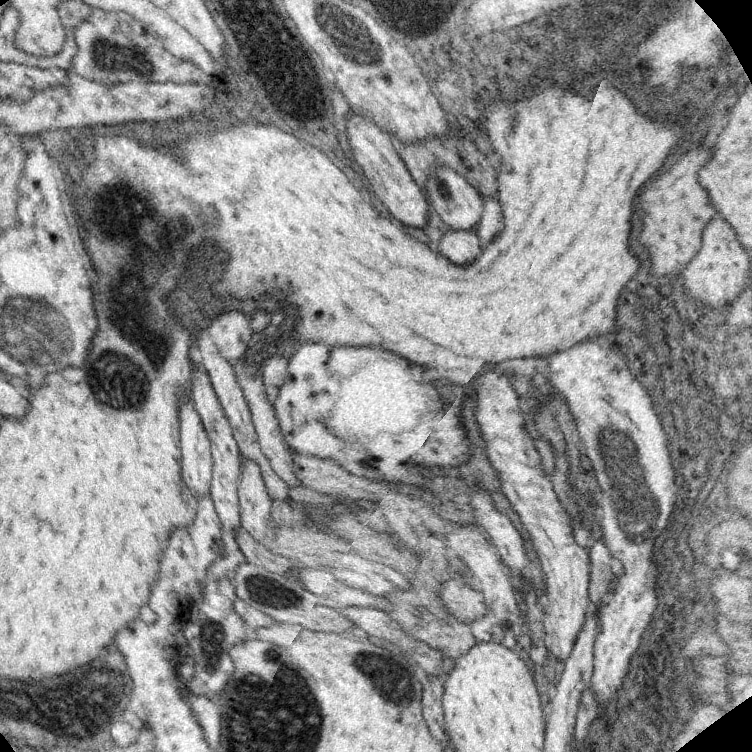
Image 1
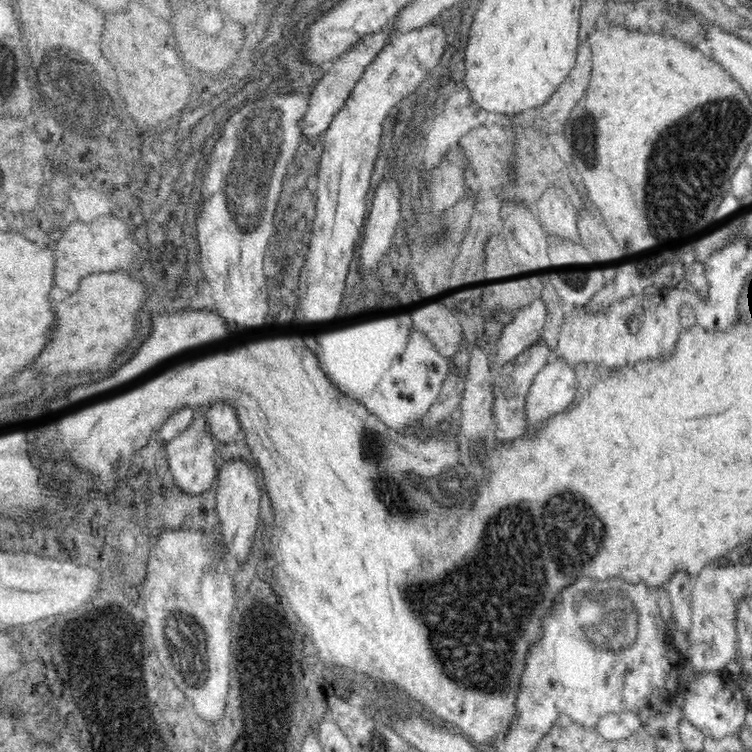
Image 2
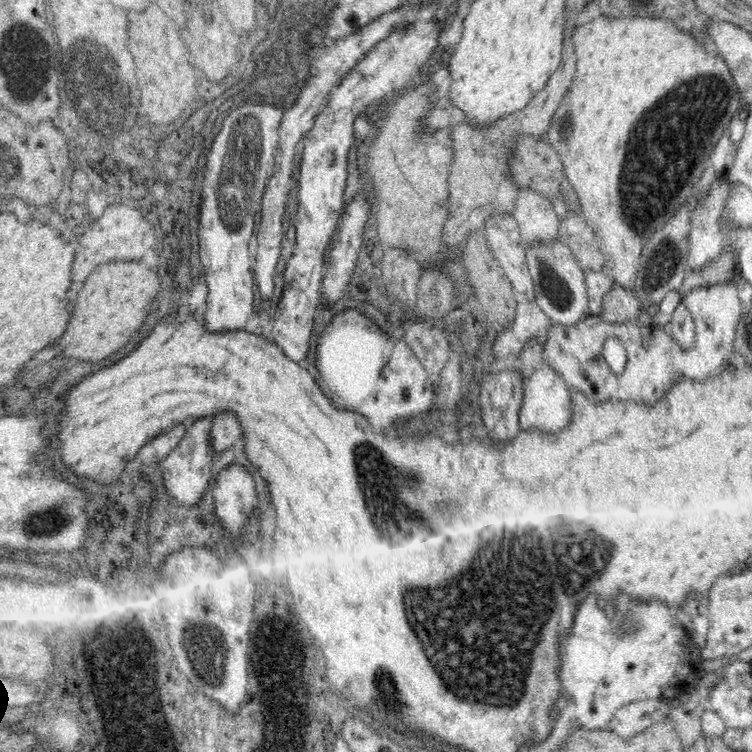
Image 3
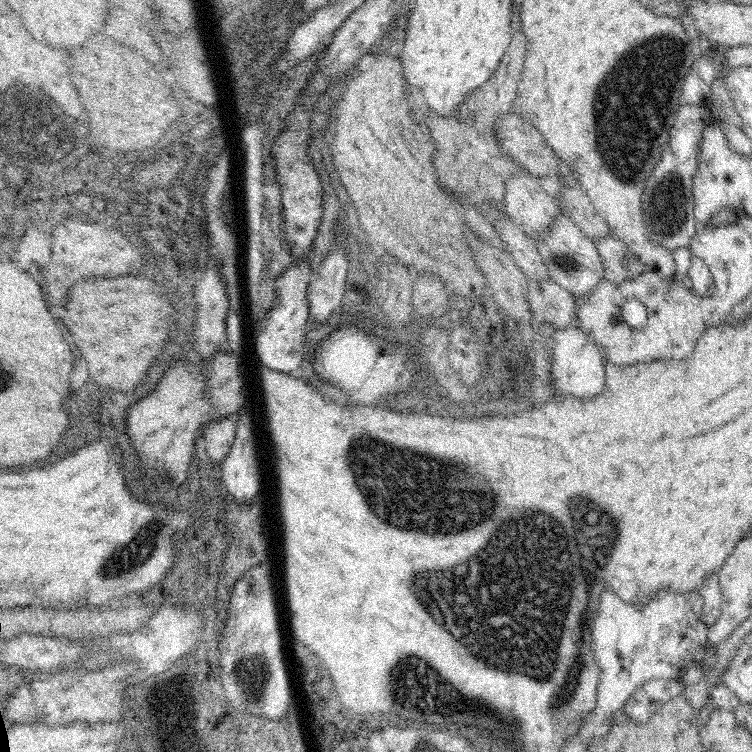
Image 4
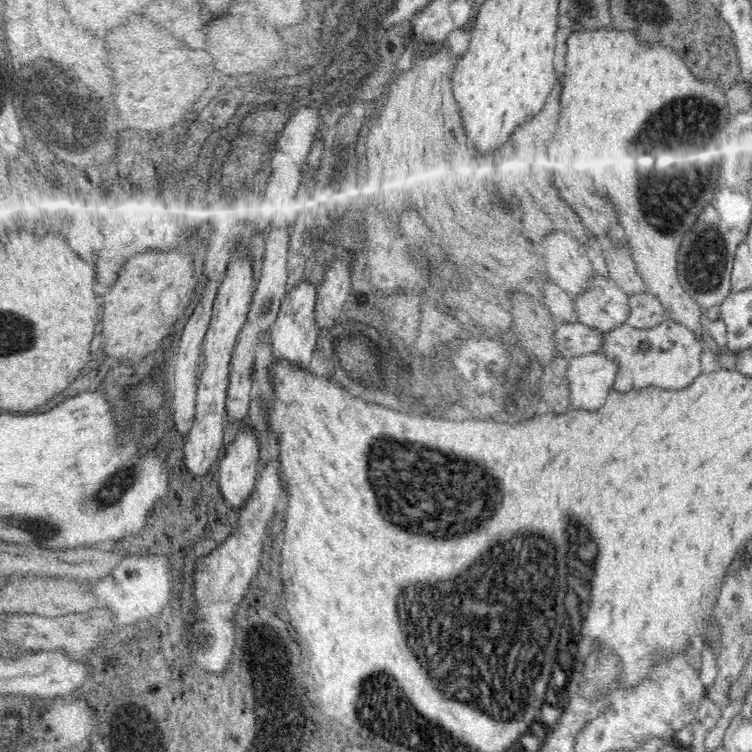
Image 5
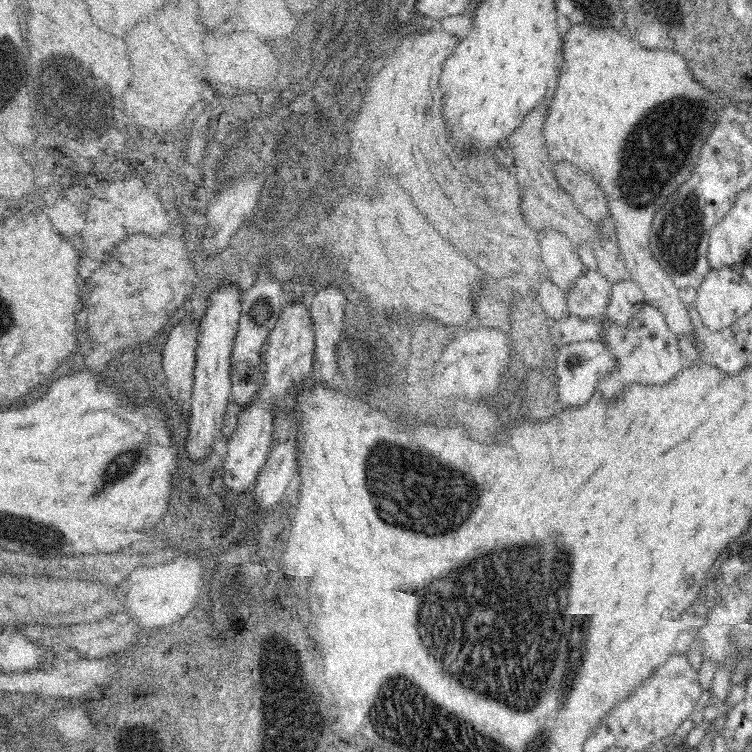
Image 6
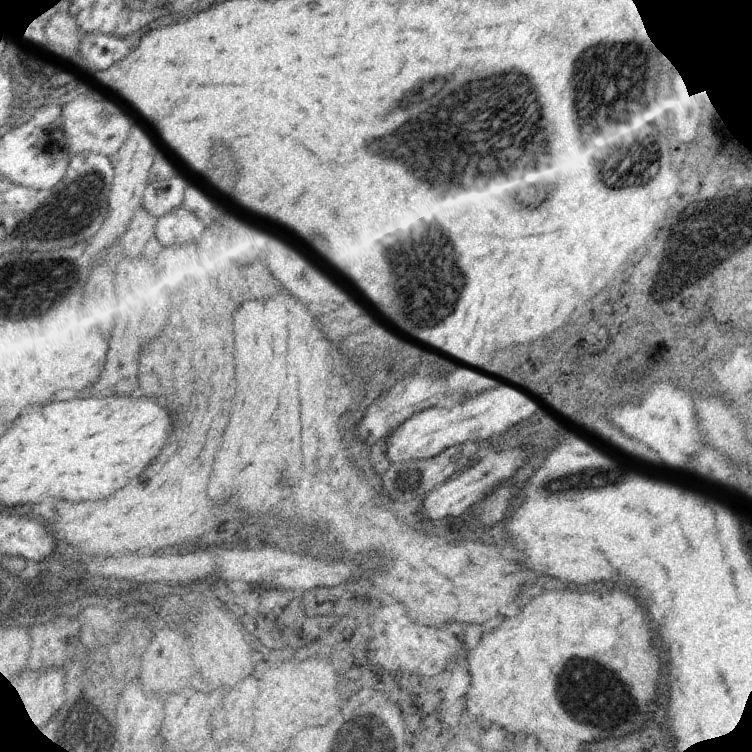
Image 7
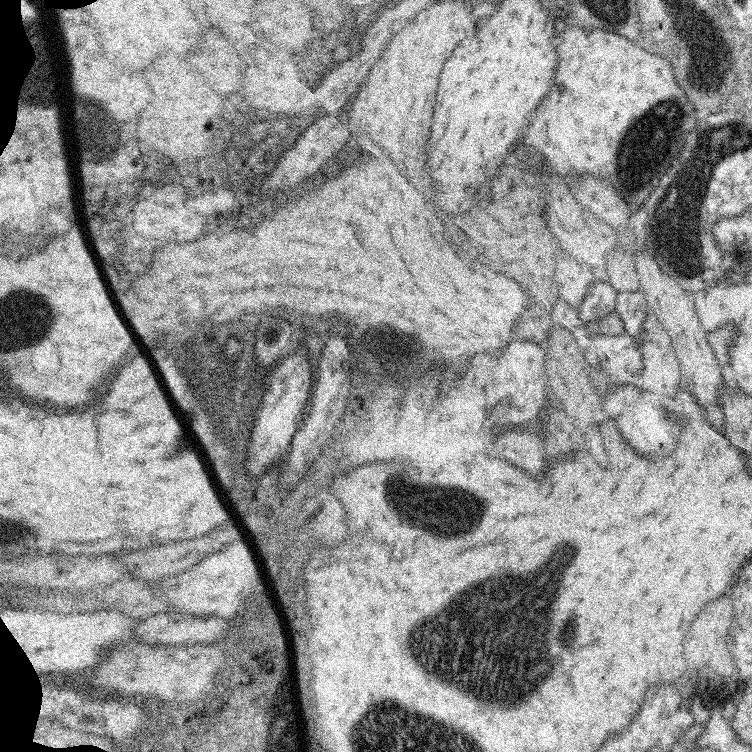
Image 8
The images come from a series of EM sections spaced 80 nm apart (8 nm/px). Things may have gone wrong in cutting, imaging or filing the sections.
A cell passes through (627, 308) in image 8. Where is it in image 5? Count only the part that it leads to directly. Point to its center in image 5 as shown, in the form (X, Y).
(647, 314)

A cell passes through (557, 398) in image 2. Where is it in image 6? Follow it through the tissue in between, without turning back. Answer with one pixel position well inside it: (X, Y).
(581, 366)

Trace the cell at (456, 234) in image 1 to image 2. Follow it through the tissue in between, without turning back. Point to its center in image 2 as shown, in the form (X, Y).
(223, 421)

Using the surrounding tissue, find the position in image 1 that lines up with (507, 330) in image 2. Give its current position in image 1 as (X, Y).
(259, 505)

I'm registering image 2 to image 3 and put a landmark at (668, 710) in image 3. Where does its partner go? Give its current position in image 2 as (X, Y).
(651, 723)

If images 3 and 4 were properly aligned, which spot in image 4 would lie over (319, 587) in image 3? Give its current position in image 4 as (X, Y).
(310, 600)

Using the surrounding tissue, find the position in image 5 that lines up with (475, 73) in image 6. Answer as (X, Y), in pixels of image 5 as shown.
(478, 87)

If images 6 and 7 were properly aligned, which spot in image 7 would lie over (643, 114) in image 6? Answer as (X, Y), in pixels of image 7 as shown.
(0, 319)

